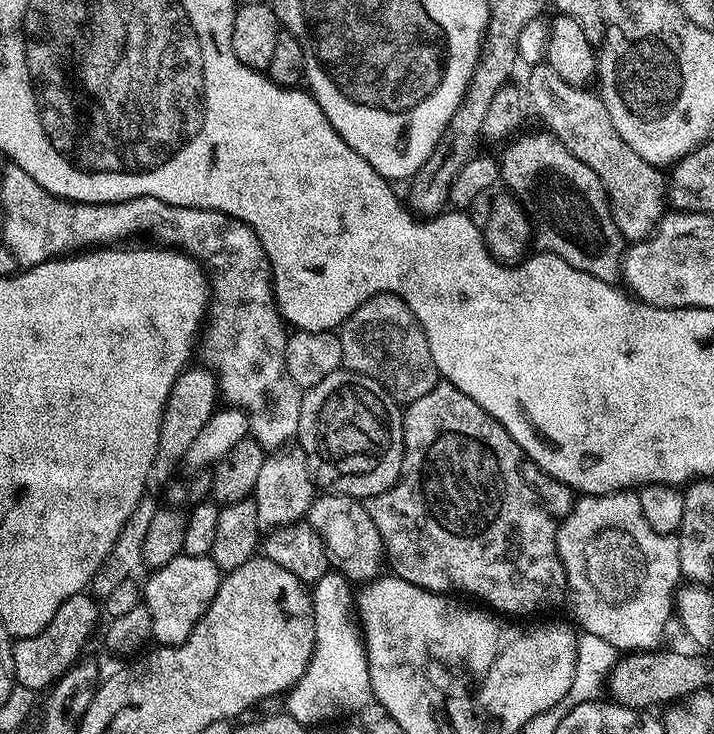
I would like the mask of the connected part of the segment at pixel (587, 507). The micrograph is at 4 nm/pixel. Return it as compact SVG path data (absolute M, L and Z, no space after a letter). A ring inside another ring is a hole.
M635 491L607 492L605 496L581 495L567 518L560 523L556 545L564 572L568 575L570 604L583 631L602 638L612 650L656 650L661 647L660 635L674 616L676 590L681 587L680 541L675 535L659 532L646 522L642 502Z

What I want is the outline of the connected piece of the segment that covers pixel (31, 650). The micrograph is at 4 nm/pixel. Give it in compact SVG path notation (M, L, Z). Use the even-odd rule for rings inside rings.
M81 594L61 600L54 618L50 618L43 630L33 636L21 635L13 643L15 683L19 687L33 690L51 689L81 659L80 651L88 644L98 614L100 615L97 601L91 595Z

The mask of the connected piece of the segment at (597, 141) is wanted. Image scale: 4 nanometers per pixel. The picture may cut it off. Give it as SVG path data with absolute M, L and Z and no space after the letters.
M543 62L531 69L532 77L526 83L526 95L531 107L544 118L547 131L557 136L598 178L604 187L604 193L608 195L608 204L612 208L611 223L620 231L625 241L639 242L647 240L653 232L657 231L658 225L666 215L664 198L669 195L670 188L666 183L659 167L646 162L614 130L614 122L610 122L610 114L606 110L604 101L595 91L587 92L584 86L577 86L570 82L562 82L558 74Z

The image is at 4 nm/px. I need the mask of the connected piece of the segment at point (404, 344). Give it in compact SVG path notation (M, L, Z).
M378 292L362 302L362 306L358 306L358 310L340 325L338 335L343 367L349 372L374 378L398 402L413 404L422 398L422 394L430 394L430 390L441 383L434 354L418 318L408 303L392 292Z

